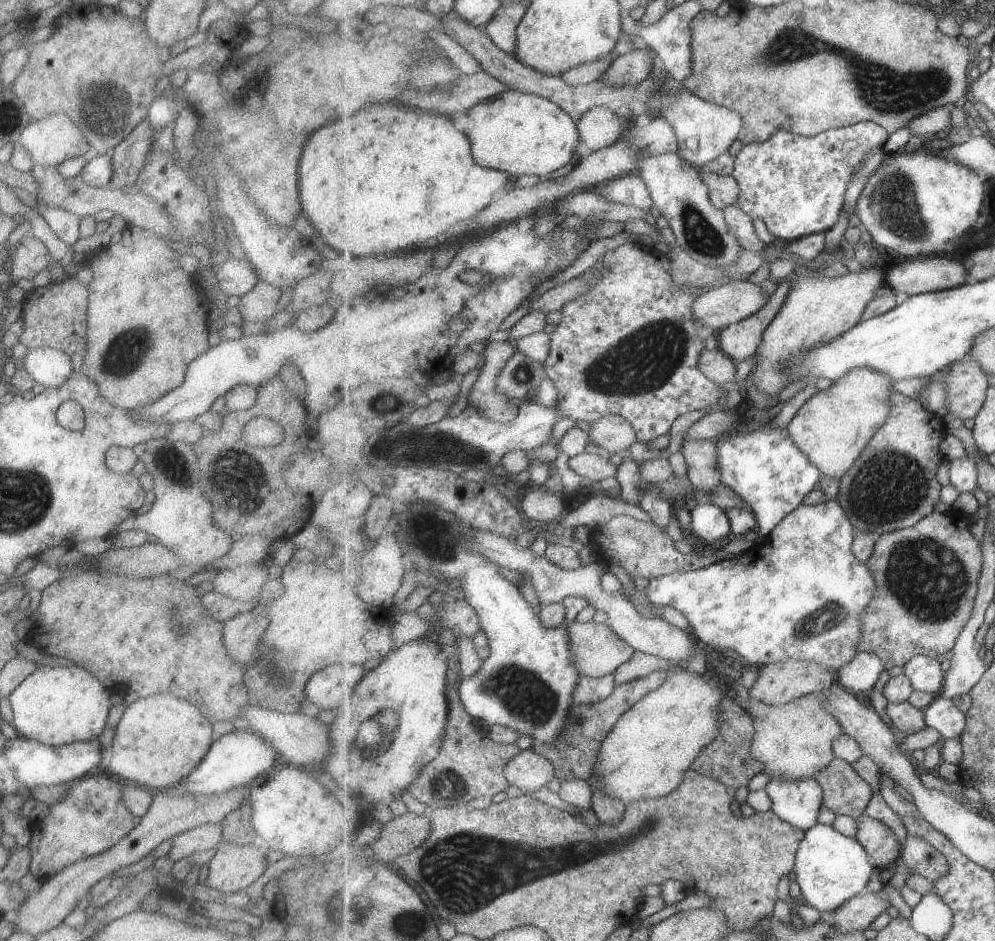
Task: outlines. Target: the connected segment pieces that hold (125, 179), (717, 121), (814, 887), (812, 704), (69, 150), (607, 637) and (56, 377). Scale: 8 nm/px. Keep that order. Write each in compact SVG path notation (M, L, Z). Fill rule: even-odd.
M145 116L133 130L123 137L123 140L108 153L111 160L111 180L107 188L123 190L125 186L132 185L137 180L143 168L146 154L151 146L153 129Z
M659 59L653 62L653 70L649 74L650 78L658 78L663 81L659 84L659 89L654 92L655 94L675 98L675 102L669 108L665 108L660 116L665 118L669 124L673 124L673 128L677 133L677 140L679 140L678 155L683 160L687 160L687 162L694 164L699 169L728 152L731 146L735 144L735 141L739 139L741 129L745 124L739 112L703 100L691 93L681 82L677 82L677 78L667 70ZM677 90L681 90L681 92L677 92Z
M817 823L806 831L796 854L794 873L802 898L822 915L841 908L845 902L865 892L874 867L872 858L859 840L843 836L833 826Z
M825 691L802 696L789 704L769 706L755 698L749 698L745 709L755 724L753 738L753 757L763 762L763 772L773 778L789 778L789 780L805 780L814 778L817 772L825 770L833 759L834 742L844 732L844 728L825 708Z
M58 112L57 114L50 115L49 118L31 120L20 133L19 142L27 151L33 164L55 167L65 159L91 154L88 142L79 128L75 128L75 126L66 114Z
M575 620L567 626L567 634L569 634L569 640L571 640L571 650L575 654L577 670L581 672L581 677L601 678L602 676L613 674L623 662L633 659L636 654L635 648L627 640L621 638L607 622L597 623L591 620L581 623Z
M51 347L29 349L17 364L43 388L61 386L73 372L69 357Z

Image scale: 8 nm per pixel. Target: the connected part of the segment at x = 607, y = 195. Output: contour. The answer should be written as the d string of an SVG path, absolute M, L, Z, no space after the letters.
M637 172L621 176L621 178L614 178L593 190L607 202L621 203L640 209L649 209L654 206L651 190L649 190L647 182L643 180L643 176Z

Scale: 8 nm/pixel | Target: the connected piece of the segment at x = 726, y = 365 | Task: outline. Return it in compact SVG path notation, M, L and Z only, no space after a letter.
M723 349L703 350L699 368L713 382L717 384L729 384L735 380L737 374L737 362Z

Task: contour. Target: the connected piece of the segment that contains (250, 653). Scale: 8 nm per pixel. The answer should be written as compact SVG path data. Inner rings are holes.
M259 607L237 614L222 622L222 642L231 660L247 667L253 664L257 642L262 638L269 618L263 616Z

